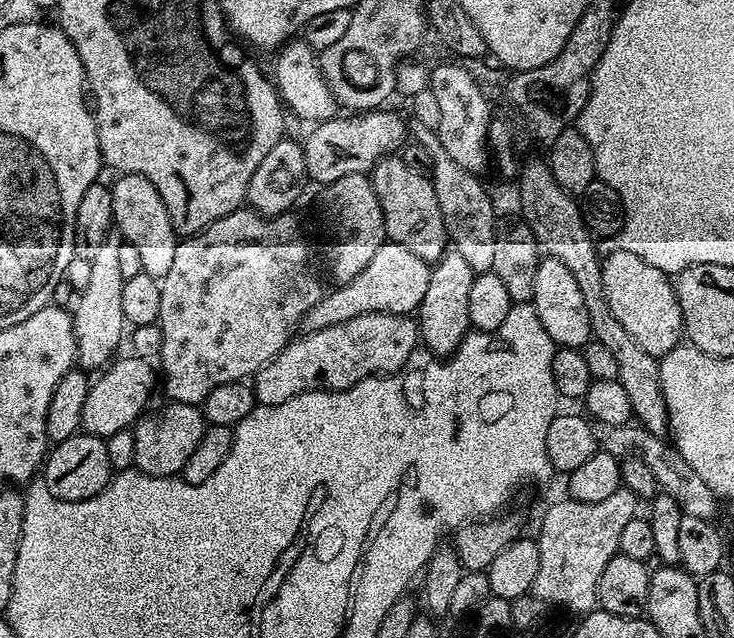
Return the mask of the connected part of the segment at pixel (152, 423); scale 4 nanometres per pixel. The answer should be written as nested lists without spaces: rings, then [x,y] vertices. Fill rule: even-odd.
[[[172,402],[167,406],[169,408],[160,408],[157,412],[149,411],[141,415],[132,428],[136,447],[134,465],[139,471],[151,476],[179,477],[186,466],[186,458],[190,458],[198,442],[202,442],[206,421],[203,411],[195,404]]]

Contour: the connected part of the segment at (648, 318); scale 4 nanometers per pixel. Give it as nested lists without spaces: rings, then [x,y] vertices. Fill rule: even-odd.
[[[619,246],[614,250],[600,265],[602,290],[606,290],[606,302],[610,302],[614,318],[622,322],[623,328],[646,354],[659,358],[677,351],[684,336],[684,319],[678,306],[676,285],[669,273],[658,270],[658,266],[650,266],[650,262],[638,258],[638,254],[630,254],[630,250]]]

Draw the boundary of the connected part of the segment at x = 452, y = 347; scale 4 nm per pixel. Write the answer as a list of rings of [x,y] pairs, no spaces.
[[[455,250],[445,252],[441,260],[431,265],[431,269],[430,283],[426,286],[426,295],[422,297],[418,309],[420,339],[427,351],[433,352],[435,356],[447,358],[453,356],[470,331],[470,286],[474,282],[477,273],[473,272],[470,262],[466,262],[466,258],[462,258],[462,254]]]

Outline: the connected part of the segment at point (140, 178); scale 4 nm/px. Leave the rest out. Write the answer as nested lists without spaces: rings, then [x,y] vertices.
[[[125,172],[115,178],[117,180],[111,181],[110,184],[112,189],[112,219],[115,227],[127,243],[138,246],[138,255],[142,258],[143,271],[151,276],[162,278],[166,274],[166,270],[170,270],[170,266],[174,263],[174,250],[178,243],[178,233],[170,222],[166,202],[162,202],[162,194],[158,194],[158,190],[154,190],[154,182],[150,182],[150,178],[146,178],[142,174]]]

